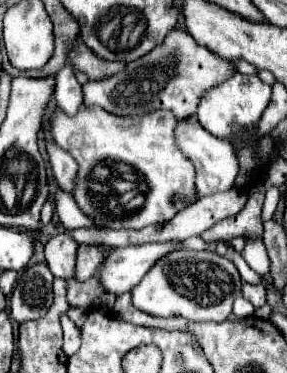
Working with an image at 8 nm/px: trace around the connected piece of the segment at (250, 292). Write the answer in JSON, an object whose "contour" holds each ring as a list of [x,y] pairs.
{"contour":[[[243,283],[243,297],[251,301],[255,307],[263,307],[265,305],[265,287]]]}

